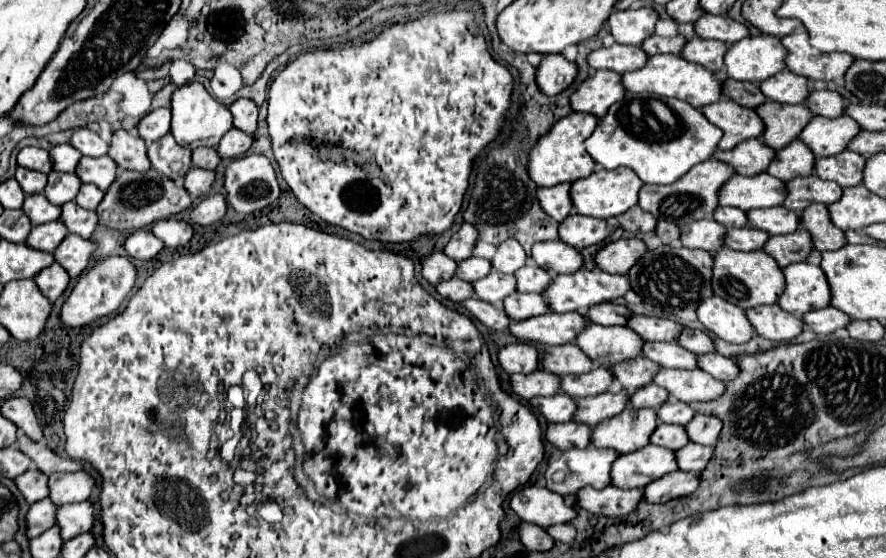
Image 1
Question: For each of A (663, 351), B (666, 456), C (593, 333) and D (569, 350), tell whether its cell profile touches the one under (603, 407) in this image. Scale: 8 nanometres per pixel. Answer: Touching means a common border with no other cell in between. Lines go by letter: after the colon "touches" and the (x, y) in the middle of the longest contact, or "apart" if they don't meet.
A: apart
B: apart
C: apart
D: apart

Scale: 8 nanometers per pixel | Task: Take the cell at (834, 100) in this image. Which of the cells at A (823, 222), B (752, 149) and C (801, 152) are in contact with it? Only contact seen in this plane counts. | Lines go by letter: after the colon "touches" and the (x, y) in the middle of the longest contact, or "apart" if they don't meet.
A: apart
B: apart
C: apart

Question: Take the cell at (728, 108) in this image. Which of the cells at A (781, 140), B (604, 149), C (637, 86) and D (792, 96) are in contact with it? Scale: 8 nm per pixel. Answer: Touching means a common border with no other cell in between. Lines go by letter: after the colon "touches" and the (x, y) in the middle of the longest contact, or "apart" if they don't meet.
A: touches (762, 120)
B: touches (715, 125)
C: touches (712, 103)
D: apart

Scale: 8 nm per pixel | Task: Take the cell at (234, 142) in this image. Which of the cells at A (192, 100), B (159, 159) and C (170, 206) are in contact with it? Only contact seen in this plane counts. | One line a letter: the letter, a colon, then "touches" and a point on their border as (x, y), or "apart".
A: touches (223, 135)
B: apart
C: apart

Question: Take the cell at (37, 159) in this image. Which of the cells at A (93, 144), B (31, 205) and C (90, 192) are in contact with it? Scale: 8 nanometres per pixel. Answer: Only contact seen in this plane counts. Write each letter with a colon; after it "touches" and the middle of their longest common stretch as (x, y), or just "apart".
A: apart
B: apart
C: apart

